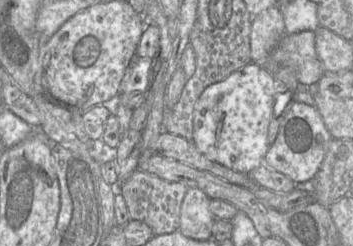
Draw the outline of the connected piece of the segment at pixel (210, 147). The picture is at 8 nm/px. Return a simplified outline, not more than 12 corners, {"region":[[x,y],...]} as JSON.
{"region":[[253,62],[195,103],[193,143],[250,174],[278,94]]}

